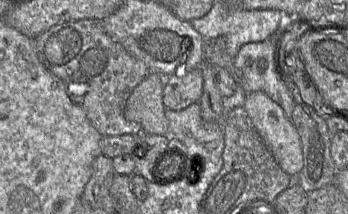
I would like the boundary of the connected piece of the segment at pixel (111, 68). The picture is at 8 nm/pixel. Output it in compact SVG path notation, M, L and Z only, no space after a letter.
M102 20L59 23L39 34L34 42L41 63L66 83L71 100L82 106L91 125L102 136L135 135L141 132L139 123L125 118L124 109L131 92L150 70L105 32Z

